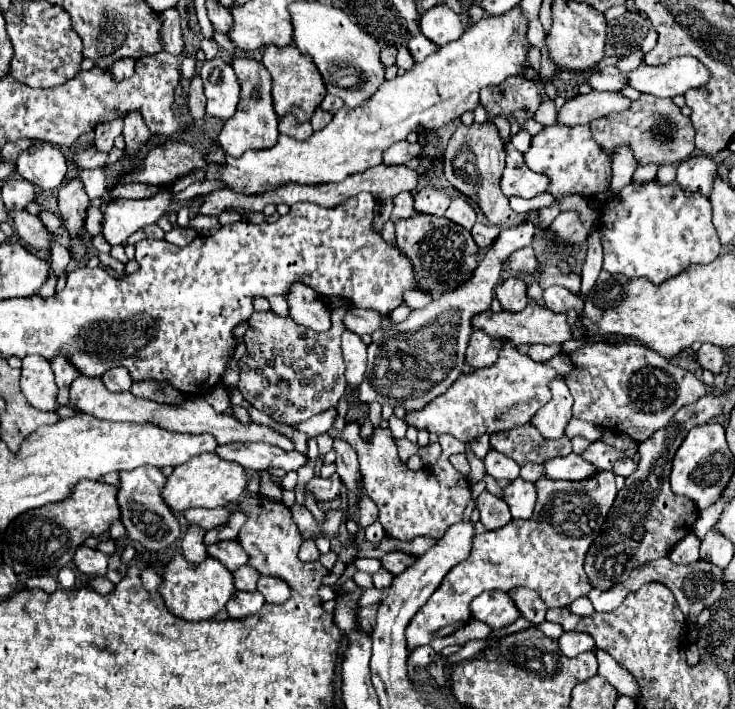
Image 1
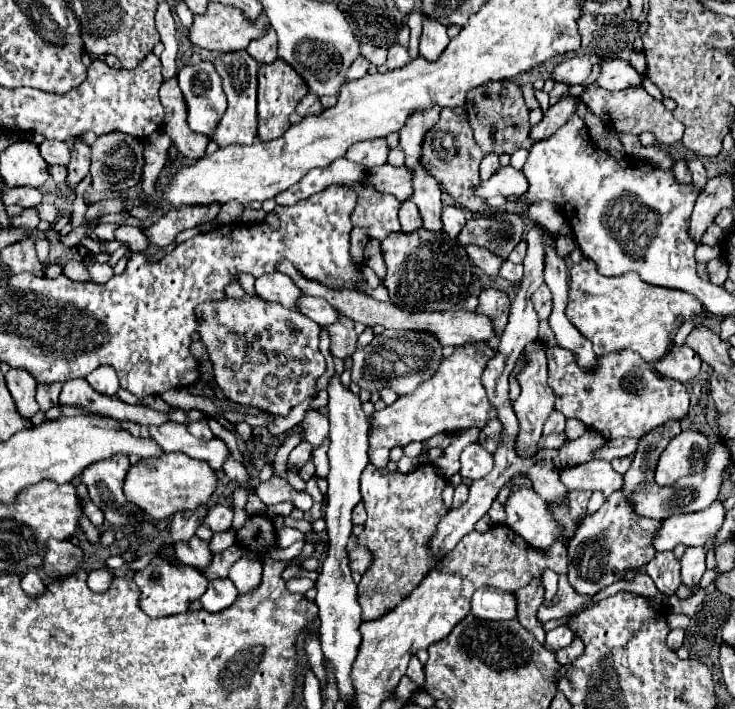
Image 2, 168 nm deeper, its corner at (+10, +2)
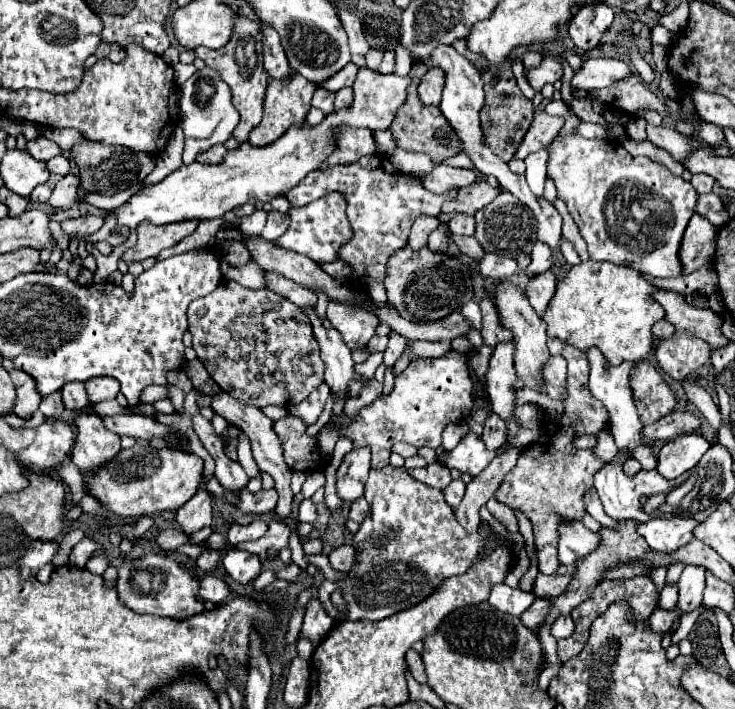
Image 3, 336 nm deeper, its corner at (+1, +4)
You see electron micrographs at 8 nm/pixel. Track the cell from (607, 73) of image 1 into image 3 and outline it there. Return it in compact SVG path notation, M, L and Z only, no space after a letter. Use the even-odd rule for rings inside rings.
M543 55L541 63L537 67L525 71L525 79L535 91L541 91L543 85L555 83L555 81L561 79L561 65L553 57Z

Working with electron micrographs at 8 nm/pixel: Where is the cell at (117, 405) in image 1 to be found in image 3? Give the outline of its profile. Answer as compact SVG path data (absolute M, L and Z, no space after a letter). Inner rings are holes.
M79 381L67 383L67 385L61 389L61 397L63 397L65 409L81 411L81 409L89 407L89 401L87 401L87 397L85 397L85 387L83 387L83 383L79 383Z

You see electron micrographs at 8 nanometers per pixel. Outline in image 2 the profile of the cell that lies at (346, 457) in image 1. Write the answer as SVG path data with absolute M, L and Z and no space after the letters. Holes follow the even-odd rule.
M310 409L310 411L306 411L306 415L302 419L302 431L304 431L304 439L312 447L318 447L330 435L330 421L324 415L320 415L318 411Z

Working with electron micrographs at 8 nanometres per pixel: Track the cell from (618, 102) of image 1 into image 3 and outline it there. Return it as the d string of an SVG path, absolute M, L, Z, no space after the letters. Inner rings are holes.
M535 111L531 127L525 133L519 149L515 151L515 159L525 159L527 155L551 145L551 141L559 135L563 123L565 123L563 117L553 117L545 111Z

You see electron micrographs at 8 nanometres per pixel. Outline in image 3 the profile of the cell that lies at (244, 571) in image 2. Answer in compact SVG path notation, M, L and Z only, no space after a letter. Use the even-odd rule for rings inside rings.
M229 549L223 555L221 563L223 563L225 571L229 573L229 577L243 585L249 585L261 573L261 559L249 551Z

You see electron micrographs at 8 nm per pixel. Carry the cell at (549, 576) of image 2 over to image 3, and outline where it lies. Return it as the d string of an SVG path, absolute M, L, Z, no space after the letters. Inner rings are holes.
M547 341L549 349L563 349L567 359L567 397L563 399L563 415L557 423L545 421L543 433L537 441L531 441L529 447L521 449L517 465L505 475L499 485L495 499L503 505L521 511L533 525L535 549L539 559L539 573L553 575L559 569L557 543L559 543L559 525L565 521L581 521L587 513L583 495L593 489L593 475L603 467L603 461L589 449L579 449L573 445L573 439L579 435L597 435L607 425L605 405L597 401L587 383L589 383L589 361L587 355L563 341Z

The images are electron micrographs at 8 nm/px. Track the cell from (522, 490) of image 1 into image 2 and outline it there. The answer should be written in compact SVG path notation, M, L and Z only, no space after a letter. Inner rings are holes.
M516 485L510 489L504 511L506 525L534 547L550 547L552 541L562 535L562 527L548 513L548 503L526 485Z

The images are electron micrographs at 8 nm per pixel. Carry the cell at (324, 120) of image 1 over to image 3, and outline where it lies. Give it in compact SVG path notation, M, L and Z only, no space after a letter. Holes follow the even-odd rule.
M317 89L313 95L313 107L321 109L325 115L333 113L333 101L335 101L335 93L325 89Z

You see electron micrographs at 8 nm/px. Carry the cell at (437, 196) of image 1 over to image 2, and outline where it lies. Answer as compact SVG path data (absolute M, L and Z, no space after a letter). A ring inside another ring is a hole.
M412 199L404 201L400 207L400 225L402 231L416 231L422 227L422 219L420 219L420 211L416 207L416 203L412 203Z

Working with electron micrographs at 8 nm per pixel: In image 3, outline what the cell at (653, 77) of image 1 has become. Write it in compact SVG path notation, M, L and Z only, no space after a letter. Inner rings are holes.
M587 59L573 75L571 87L581 91L601 89L609 87L621 77L627 77L631 73L631 67L621 59Z

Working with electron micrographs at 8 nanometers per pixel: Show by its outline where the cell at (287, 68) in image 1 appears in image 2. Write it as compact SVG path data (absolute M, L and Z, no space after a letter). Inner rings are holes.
M276 59L274 63L262 63L258 71L258 137L262 141L268 141L284 135L284 131L288 131L290 127L288 117L294 113L296 105L306 93L308 85L288 63L284 63L282 59Z

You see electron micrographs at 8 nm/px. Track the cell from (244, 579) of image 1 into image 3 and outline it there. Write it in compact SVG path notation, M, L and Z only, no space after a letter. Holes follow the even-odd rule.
M203 551L199 557L197 557L197 567L201 569L201 571L205 571L205 573L209 573L211 569L215 569L215 565L217 565L217 561L219 561L219 553L217 551Z

